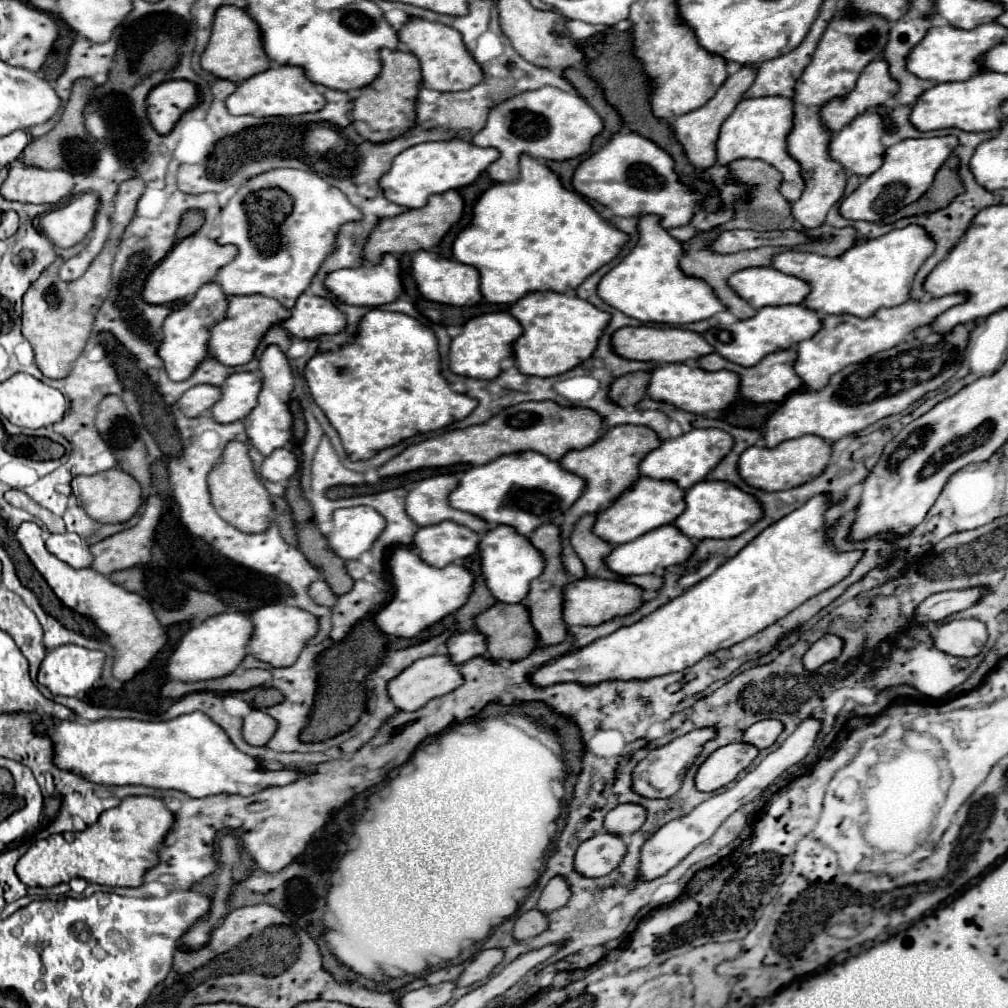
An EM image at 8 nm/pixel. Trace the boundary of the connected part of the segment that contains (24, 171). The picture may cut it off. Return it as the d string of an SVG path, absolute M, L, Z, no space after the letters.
M13 162L5 182L1 184L1 196L15 202L55 204L69 196L73 186L73 174L65 170L41 170Z

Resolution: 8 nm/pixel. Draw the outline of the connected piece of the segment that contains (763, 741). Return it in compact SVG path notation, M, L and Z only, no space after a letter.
M761 720L745 730L743 742L755 746L757 750L765 750L777 740L781 732L783 732L783 724L779 724L779 720Z

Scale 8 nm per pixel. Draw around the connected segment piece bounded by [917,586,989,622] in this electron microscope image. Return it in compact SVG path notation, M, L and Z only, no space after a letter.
M975 586L975 588L965 588L965 590L947 590L947 592L933 594L923 604L919 604L917 620L919 622L941 622L949 614L975 606L987 594L989 594L987 586Z

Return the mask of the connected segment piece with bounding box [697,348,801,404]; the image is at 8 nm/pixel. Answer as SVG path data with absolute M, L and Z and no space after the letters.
M787 348L787 350L777 350L777 352L771 352L767 354L757 366L751 366L751 368L743 368L739 364L731 364L729 360L725 360L723 356L719 356L717 352L713 354L707 354L703 358L697 360L699 368L703 370L731 370L739 376L739 394L741 398L747 398L751 402L783 402L785 396L789 396L791 392L799 390L801 388L801 380L799 376L795 374L793 370L793 362L795 362L795 350L793 348Z

